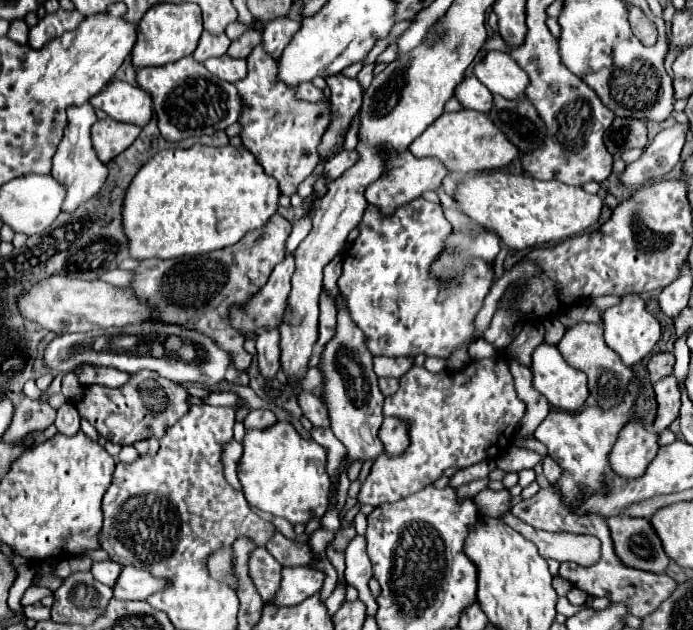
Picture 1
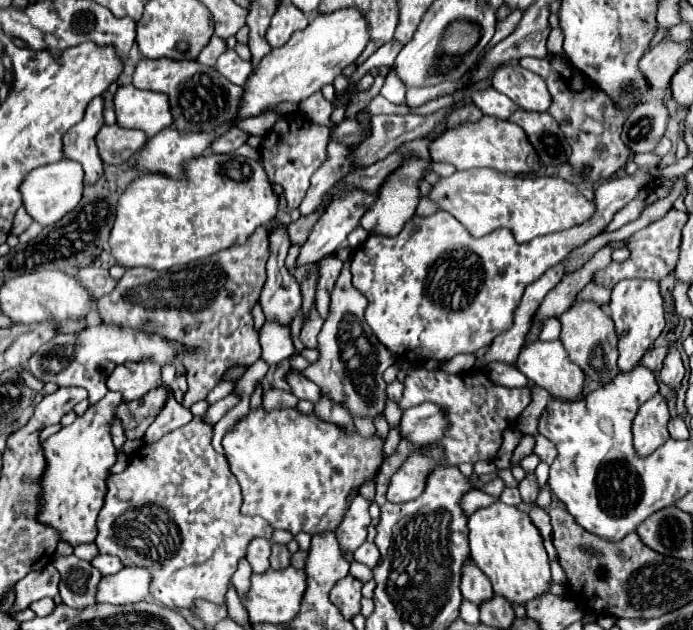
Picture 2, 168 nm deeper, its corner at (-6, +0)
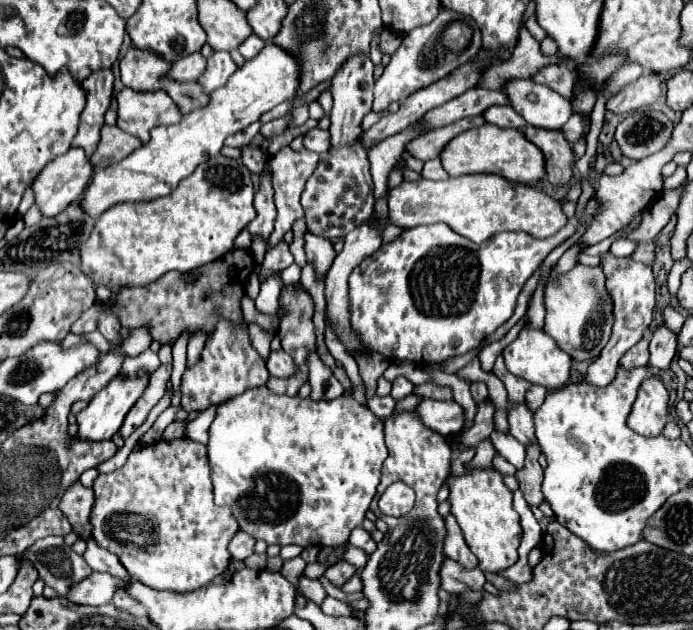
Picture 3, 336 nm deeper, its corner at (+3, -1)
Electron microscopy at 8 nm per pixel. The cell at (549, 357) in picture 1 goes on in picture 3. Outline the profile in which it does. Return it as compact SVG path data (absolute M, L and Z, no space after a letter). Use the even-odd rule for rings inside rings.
M525 325L521 333L517 335L517 339L505 347L503 357L505 357L507 369L513 375L523 377L531 381L533 385L545 385L547 389L559 389L569 381L569 369L571 369L573 359L567 353L563 353L563 349L559 349L549 335L545 335L541 329L535 329L531 325Z

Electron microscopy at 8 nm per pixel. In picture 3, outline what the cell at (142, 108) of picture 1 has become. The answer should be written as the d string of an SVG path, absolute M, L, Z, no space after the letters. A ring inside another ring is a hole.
M123 89L117 93L119 121L117 127L135 135L141 143L149 141L149 131L157 125L175 125L181 121L181 111L165 91L139 93Z

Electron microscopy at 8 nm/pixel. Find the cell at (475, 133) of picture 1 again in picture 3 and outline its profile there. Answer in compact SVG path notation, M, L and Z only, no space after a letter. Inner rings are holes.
M491 123L463 131L459 137L451 139L441 153L441 161L451 177L471 173L497 173L511 183L523 183L523 185L533 185L545 177L543 153L539 153L539 147L531 145L531 141L523 137L523 131L501 129Z

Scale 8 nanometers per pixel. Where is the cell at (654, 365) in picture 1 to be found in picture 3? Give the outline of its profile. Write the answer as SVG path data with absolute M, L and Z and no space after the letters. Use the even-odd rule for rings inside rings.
M641 339L635 347L631 347L623 359L621 359L621 367L623 369L633 369L633 367L645 367L649 363L649 339Z

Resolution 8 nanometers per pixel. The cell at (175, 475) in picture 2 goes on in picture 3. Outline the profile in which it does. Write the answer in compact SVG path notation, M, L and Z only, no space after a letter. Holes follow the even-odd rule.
M191 439L145 445L129 455L125 467L109 475L99 475L95 479L93 491L95 503L91 509L91 533L95 541L103 549L115 553L129 575L139 579L143 585L161 591L169 589L187 593L207 585L215 579L215 575L221 575L227 569L231 559L227 545L239 531L239 525L229 509L217 507L213 503L213 485L209 477L205 445Z

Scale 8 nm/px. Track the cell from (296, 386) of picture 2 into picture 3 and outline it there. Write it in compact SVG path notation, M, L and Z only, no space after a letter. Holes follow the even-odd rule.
M271 351L267 357L267 369L273 377L289 377L297 371L293 359L285 351Z

